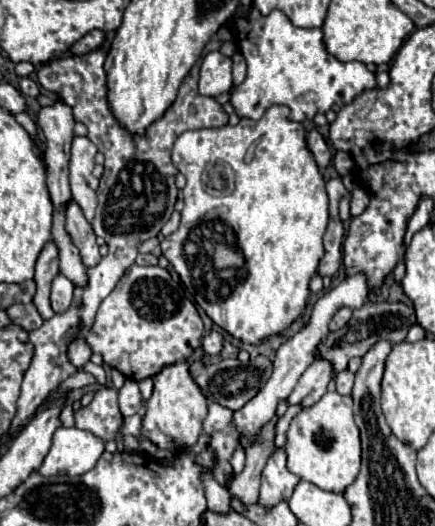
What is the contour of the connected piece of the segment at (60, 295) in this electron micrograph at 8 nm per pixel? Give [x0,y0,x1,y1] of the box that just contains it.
[50,275,74,313]

